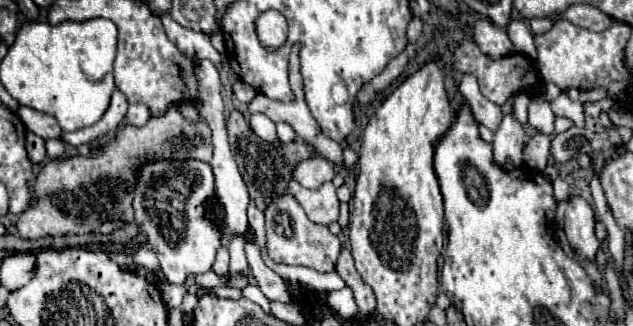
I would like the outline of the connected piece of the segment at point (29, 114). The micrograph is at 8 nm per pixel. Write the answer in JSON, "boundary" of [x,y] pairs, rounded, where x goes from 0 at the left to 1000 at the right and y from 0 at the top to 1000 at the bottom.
{"boundary":[[[33,325],[27,337],[30,362],[36,368],[36,380],[43,387],[46,405],[65,417],[65,423],[90,423],[90,429],[100,429],[100,399],[93,387],[93,374],[87,374],[87,362],[81,362],[77,350],[68,350],[68,344],[58,344],[52,331],[43,331],[43,325]]]}

